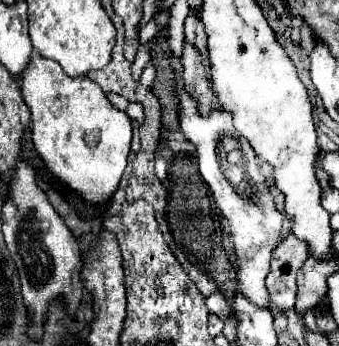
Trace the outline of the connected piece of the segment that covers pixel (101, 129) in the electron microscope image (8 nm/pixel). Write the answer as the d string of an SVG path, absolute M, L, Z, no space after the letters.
M37 55L21 75L21 91L31 109L33 145L49 171L91 203L109 199L127 165L133 137L131 119L115 109L89 77L67 77L59 63Z

